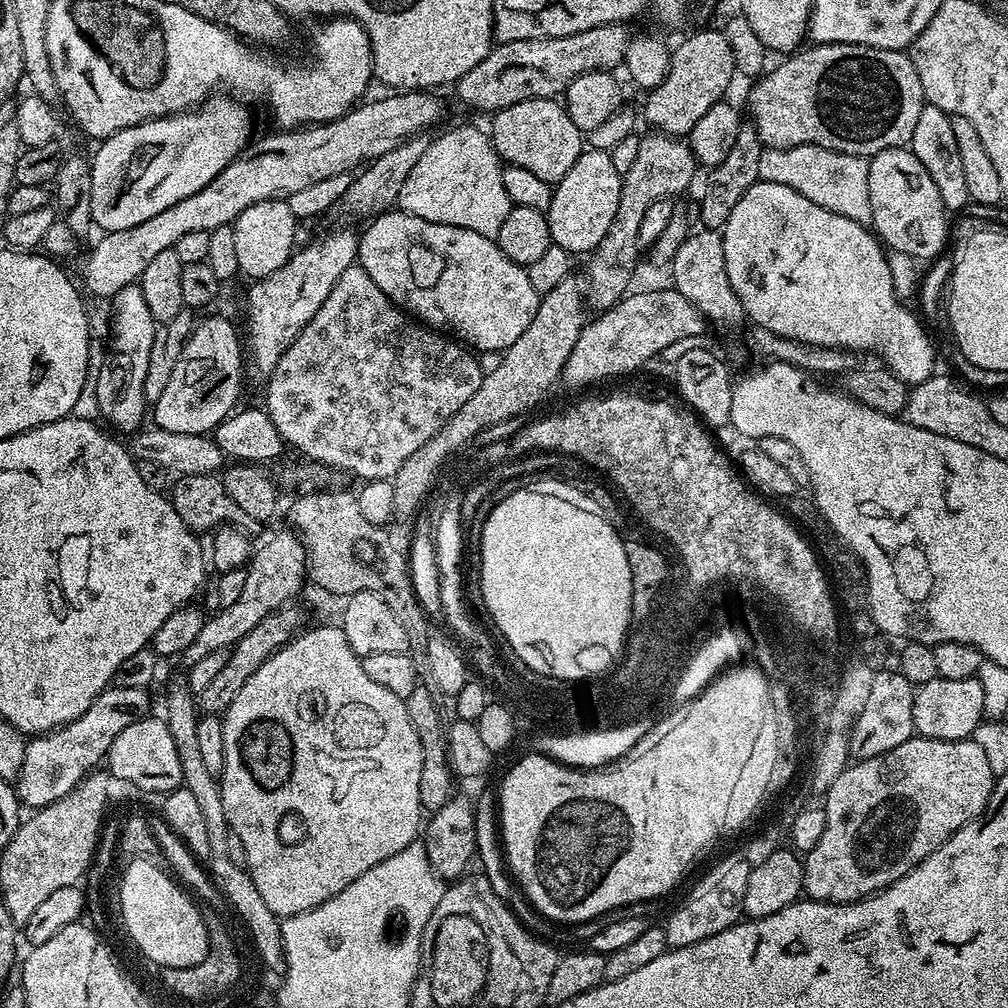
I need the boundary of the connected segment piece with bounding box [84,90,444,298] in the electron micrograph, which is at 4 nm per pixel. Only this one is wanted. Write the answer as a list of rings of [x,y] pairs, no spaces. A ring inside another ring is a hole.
[[[400,90],[388,95],[392,96],[372,100],[369,104],[357,103],[345,116],[339,116],[337,120],[328,120],[325,124],[309,124],[295,130],[276,130],[273,136],[268,136],[265,140],[257,139],[249,143],[240,155],[235,156],[213,180],[206,182],[206,186],[202,186],[198,194],[190,194],[190,198],[182,198],[182,202],[174,202],[174,206],[166,206],[166,210],[146,218],[146,222],[138,222],[138,226],[113,227],[113,232],[106,233],[89,250],[88,257],[84,260],[85,286],[96,296],[111,298],[123,287],[137,283],[142,270],[146,270],[149,262],[157,254],[162,254],[162,250],[175,248],[178,238],[183,238],[186,234],[213,232],[218,230],[218,226],[233,225],[242,214],[242,210],[258,202],[287,201],[294,194],[298,194],[298,190],[306,190],[306,186],[314,186],[314,182],[326,182],[326,178],[355,173],[361,167],[360,162],[363,159],[363,162],[373,162],[409,137],[427,133],[431,129],[430,126],[444,112],[439,98],[428,90]]]

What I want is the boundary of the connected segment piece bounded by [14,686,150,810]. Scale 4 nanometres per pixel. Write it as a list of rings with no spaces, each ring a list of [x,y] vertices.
[[[109,686],[92,703],[90,710],[74,722],[63,724],[53,732],[31,737],[26,743],[26,758],[22,758],[22,770],[16,775],[14,787],[17,797],[25,809],[39,810],[47,804],[58,802],[76,789],[77,784],[105,759],[109,746],[134,722],[149,715],[149,693],[143,688],[126,690]]]

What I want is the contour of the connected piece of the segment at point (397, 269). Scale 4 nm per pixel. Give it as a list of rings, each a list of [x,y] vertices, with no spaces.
[[[399,210],[379,213],[371,223],[358,236],[358,264],[374,278],[378,290],[382,290],[397,308],[407,309],[417,321],[433,330],[451,334],[477,353],[503,353],[505,348],[522,338],[522,330],[530,326],[538,310],[541,293],[530,286],[527,271],[506,258],[493,237],[474,234],[474,230],[462,230],[458,226],[426,222],[426,218]]]

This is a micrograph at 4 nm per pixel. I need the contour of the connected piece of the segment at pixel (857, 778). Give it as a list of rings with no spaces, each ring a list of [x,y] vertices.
[[[913,734],[902,746],[886,750],[886,754],[849,763],[823,797],[826,831],[818,846],[803,857],[804,892],[811,899],[831,904],[853,904],[881,892],[898,878],[910,874],[914,866],[934,854],[959,828],[980,819],[988,808],[997,779],[990,770],[986,750],[982,750],[975,738],[939,740]]]

